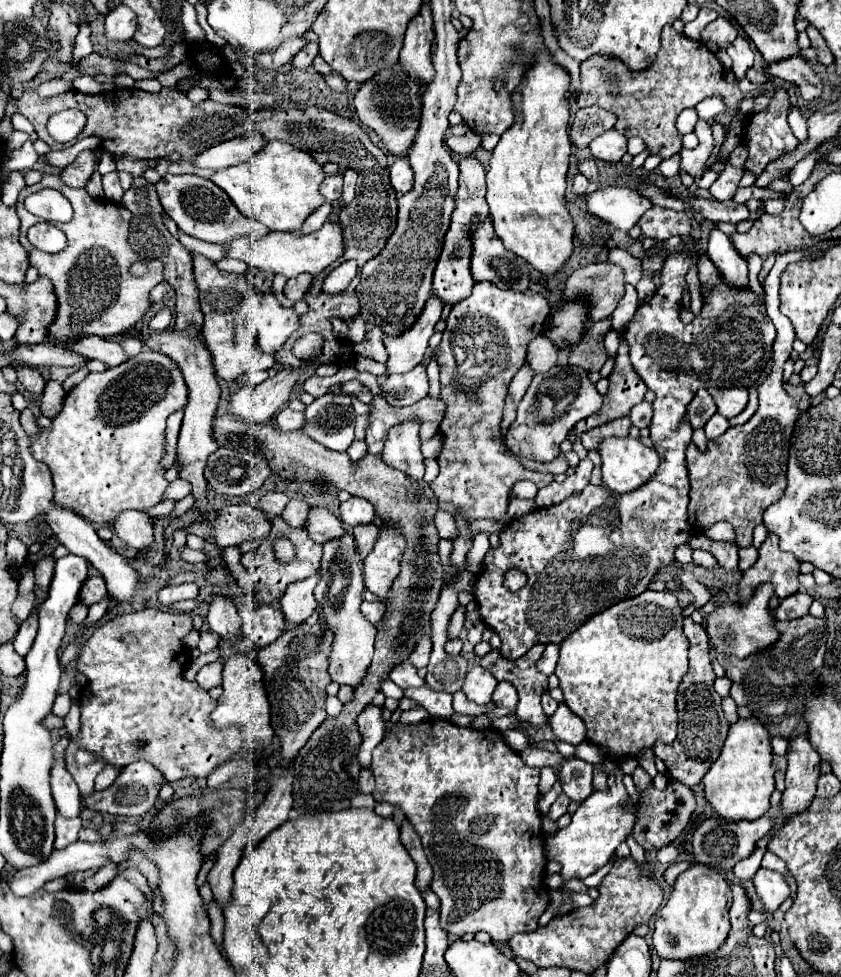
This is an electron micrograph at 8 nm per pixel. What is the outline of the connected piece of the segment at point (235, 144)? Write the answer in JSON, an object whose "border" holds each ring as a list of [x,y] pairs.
{"border":[[[246,132],[240,138],[220,142],[212,148],[206,148],[206,150],[198,152],[196,156],[192,156],[192,164],[196,168],[212,168],[212,170],[236,166],[240,162],[250,160],[264,144],[266,142],[260,136],[260,132]]]}

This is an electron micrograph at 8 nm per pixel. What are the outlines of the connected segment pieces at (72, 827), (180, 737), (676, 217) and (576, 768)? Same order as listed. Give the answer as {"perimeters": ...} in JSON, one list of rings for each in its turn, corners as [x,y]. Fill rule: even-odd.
{"perimeters":[[[[58,814],[56,816],[56,842],[54,842],[54,848],[56,850],[62,850],[62,848],[74,844],[78,840],[80,828],[82,828],[80,818],[76,818],[76,820],[64,820]]],[[[146,608],[112,618],[86,640],[78,656],[78,670],[88,678],[88,686],[80,692],[80,734],[72,738],[66,748],[66,768],[82,796],[94,792],[94,780],[104,764],[94,762],[76,768],[74,752],[78,748],[86,748],[116,766],[146,758],[160,768],[168,782],[186,776],[208,778],[214,768],[228,762],[242,748],[242,734],[238,728],[212,732],[208,720],[216,708],[216,700],[196,682],[184,680],[190,650],[182,648],[180,638],[190,630],[190,614]],[[124,632],[132,632],[138,644],[124,646],[124,642],[120,642]],[[140,740],[146,742],[144,748],[136,748]]],[[[652,206],[640,220],[638,226],[642,230],[642,238],[668,240],[670,236],[688,236],[690,232],[690,216],[684,210],[670,210],[662,206]]],[[[578,758],[564,760],[558,770],[562,792],[570,800],[586,800],[592,794],[592,776],[594,776],[594,766]]]]}

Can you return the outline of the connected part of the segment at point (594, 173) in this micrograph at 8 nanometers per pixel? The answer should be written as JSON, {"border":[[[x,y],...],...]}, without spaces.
{"border":[[[586,160],[580,164],[580,172],[590,180],[590,182],[598,182],[600,180],[600,172],[598,172],[598,166],[594,160]]]}

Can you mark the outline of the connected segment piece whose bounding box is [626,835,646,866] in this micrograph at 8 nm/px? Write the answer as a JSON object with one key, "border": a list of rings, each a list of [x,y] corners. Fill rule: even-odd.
{"border":[[[630,835],[626,840],[627,845],[630,848],[630,854],[638,866],[644,866],[646,863],[645,858],[645,850],[634,840],[634,838]]]}

